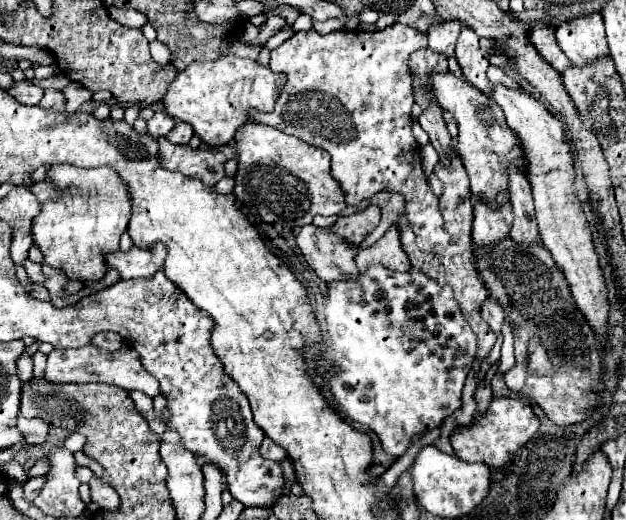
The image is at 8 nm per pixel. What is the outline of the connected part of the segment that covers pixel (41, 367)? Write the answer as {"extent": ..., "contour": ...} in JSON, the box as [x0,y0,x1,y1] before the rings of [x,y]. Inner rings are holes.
{"extent":[32,352,47,378],"contour":[[[36,352],[32,356],[33,360],[33,374],[35,378],[42,378],[44,375],[44,371],[46,368],[46,361],[47,361],[47,356],[44,355],[43,353]]]}

